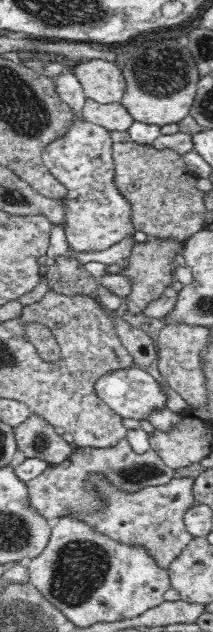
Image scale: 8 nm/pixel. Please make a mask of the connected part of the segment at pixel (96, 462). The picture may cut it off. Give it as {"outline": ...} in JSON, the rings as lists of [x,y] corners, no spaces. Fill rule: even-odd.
{"outline":[[[126,437],[119,440],[114,447],[82,448],[77,446],[64,462],[56,466],[49,466],[36,478],[25,481],[25,485],[29,490],[29,505],[51,522],[58,518],[78,516],[78,514],[92,516],[92,514],[96,514],[96,512],[102,512],[102,510],[108,508],[107,498],[105,498],[105,496],[95,488],[95,484],[91,482],[91,478],[100,473],[106,475],[106,481],[108,481],[110,485],[114,485],[116,489],[124,491],[124,493],[135,493],[141,491],[143,488],[168,484],[169,480],[174,479],[175,470],[170,468],[152,448],[144,453],[136,453],[130,443],[128,443]]]}

